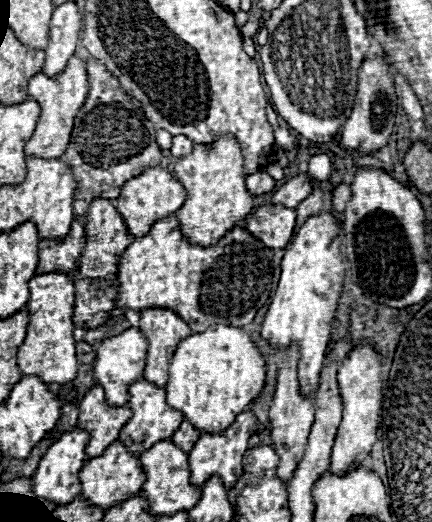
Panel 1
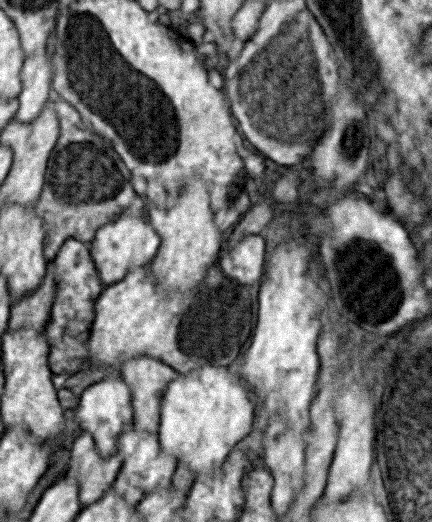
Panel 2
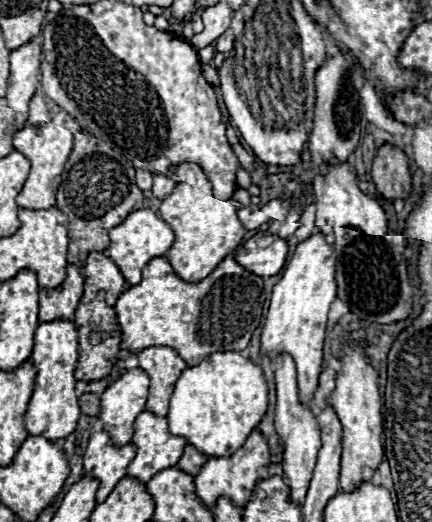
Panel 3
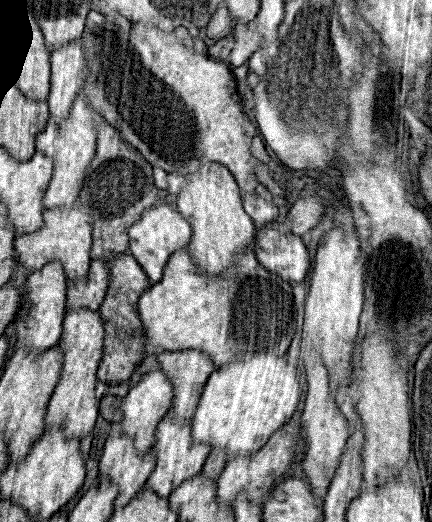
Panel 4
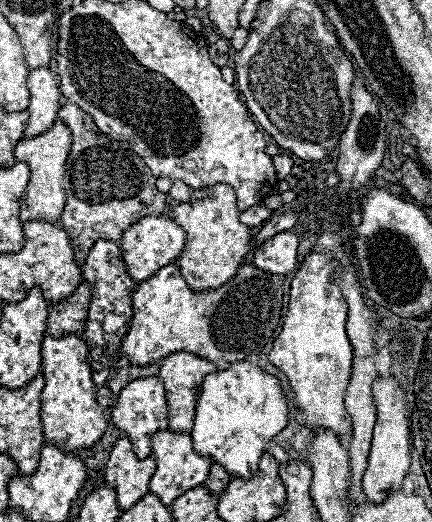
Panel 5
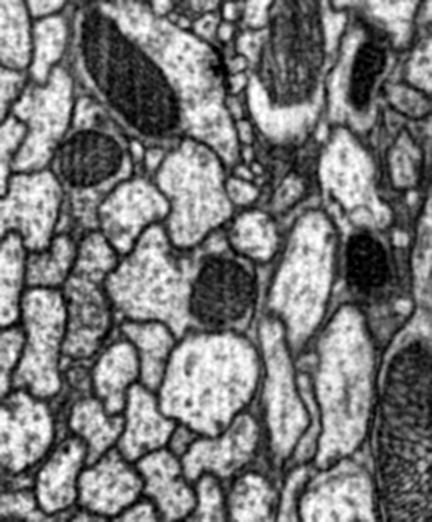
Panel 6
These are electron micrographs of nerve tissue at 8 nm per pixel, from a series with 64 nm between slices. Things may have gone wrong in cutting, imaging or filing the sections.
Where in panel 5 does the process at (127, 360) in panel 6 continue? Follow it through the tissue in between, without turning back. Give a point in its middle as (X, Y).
(143, 408)

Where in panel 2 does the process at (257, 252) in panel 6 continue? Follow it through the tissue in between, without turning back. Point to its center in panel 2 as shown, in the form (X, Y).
(244, 261)

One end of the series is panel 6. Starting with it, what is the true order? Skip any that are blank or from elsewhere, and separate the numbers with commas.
6, 4, 3, 1, 2, 5

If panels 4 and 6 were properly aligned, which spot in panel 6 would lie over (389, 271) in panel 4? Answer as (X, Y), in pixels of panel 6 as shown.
(359, 256)

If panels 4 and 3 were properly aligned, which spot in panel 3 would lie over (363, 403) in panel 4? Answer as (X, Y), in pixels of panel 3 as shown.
(336, 395)

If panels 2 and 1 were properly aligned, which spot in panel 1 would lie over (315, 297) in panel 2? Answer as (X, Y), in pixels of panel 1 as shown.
(333, 268)

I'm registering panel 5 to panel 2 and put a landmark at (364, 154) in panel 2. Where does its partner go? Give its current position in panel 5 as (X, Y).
(381, 139)

